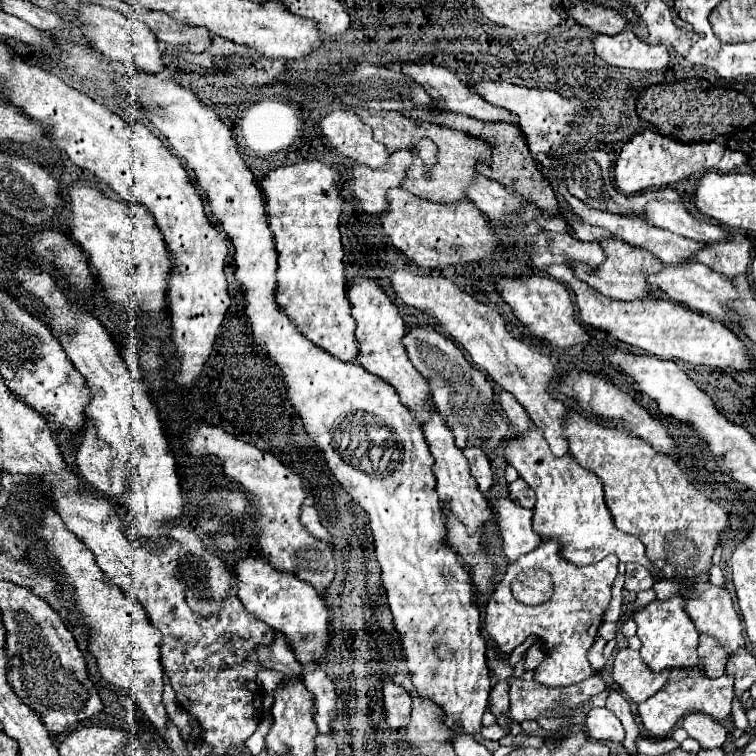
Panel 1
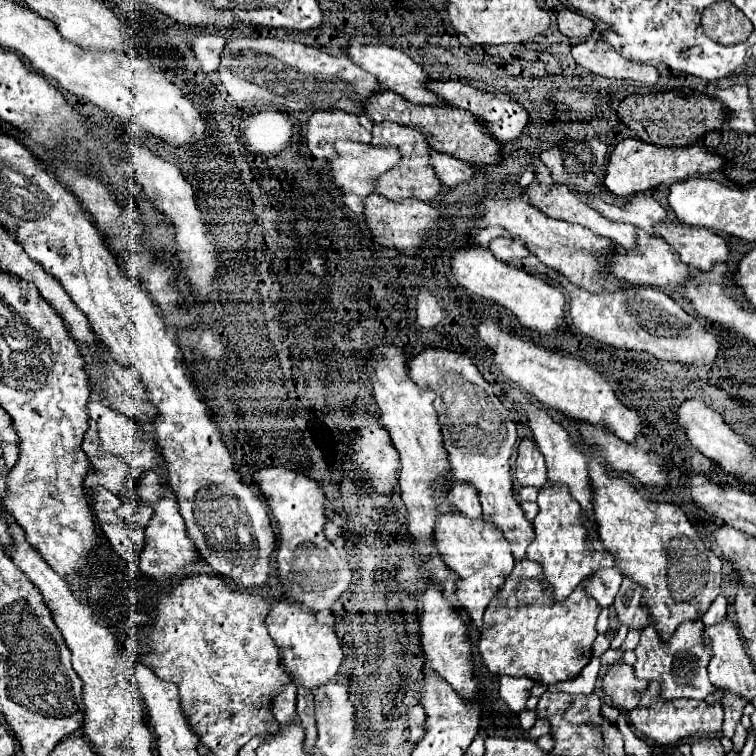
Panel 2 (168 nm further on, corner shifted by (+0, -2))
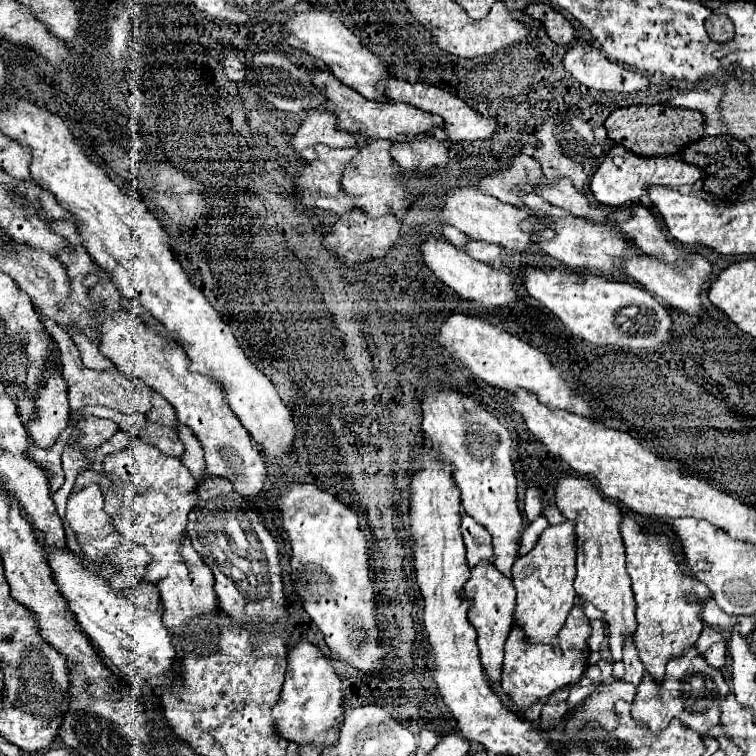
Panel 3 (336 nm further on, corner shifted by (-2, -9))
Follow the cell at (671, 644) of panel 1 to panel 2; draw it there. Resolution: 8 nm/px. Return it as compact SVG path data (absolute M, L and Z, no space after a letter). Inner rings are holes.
M701 620L683 622L669 642L661 642L655 628L647 626L641 632L641 640L635 648L635 654L637 654L637 662L633 670L637 678L657 680L657 682L669 682L667 678L671 678L675 682L675 684L661 684L663 700L675 700L675 698L705 700L715 690L715 686L709 682L709 676L707 676L707 664L711 660L711 652L707 652L707 640L703 640Z

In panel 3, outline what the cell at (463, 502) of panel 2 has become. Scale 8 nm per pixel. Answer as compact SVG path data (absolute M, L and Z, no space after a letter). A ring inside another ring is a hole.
M461 513L461 531L463 531L463 541L467 547L467 561L469 567L477 565L481 559L493 561L493 545L491 545L491 535L481 527L473 517L467 513Z

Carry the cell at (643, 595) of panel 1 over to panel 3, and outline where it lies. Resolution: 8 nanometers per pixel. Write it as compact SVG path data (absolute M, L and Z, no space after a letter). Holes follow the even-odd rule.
M559 473L555 485L555 503L565 519L577 521L577 577L575 591L579 597L591 601L595 607L605 611L605 623L609 629L609 647L611 659L621 661L623 655L623 633L633 633L637 627L635 621L635 603L625 571L625 547L619 533L619 507L613 499L605 499L589 477Z

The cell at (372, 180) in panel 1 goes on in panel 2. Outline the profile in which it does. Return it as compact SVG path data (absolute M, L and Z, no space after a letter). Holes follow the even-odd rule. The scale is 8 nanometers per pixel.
M337 140L335 152L337 152L337 156L329 162L333 182L337 188L341 188L345 206L349 210L361 214L363 212L363 200L371 192L375 192L375 178L399 162L399 152L395 148L375 148L371 144L359 144L359 142L351 142L351 140Z

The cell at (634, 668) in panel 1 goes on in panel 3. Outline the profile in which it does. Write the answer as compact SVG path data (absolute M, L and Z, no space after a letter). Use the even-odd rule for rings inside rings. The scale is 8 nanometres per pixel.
M615 679L613 683L605 685L601 691L595 691L591 697L585 699L585 703L573 713L573 717L567 721L567 737L569 741L579 741L579 731L591 721L601 725L603 729L611 731L621 723L621 717L615 711L615 703L619 699L633 701L637 695L637 689L633 683Z

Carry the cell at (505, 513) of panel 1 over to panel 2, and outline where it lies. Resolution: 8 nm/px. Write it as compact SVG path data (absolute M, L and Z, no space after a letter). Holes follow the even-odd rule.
M429 348L409 362L409 376L419 388L431 388L437 396L433 406L439 416L445 448L449 452L451 478L475 486L483 514L503 532L511 544L513 558L523 560L525 550L533 540L533 526L515 500L513 476L509 474L511 454L519 438L509 410L493 394L493 386L483 380L473 362L463 354Z

